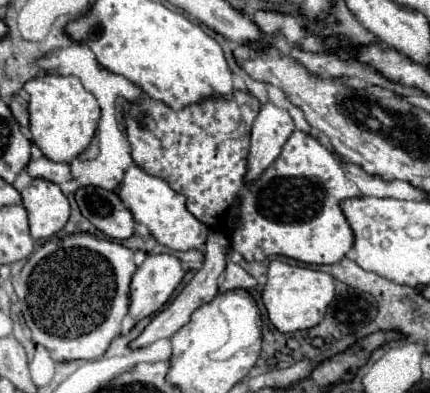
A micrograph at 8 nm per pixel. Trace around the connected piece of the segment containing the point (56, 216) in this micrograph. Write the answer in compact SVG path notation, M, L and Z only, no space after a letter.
M32 179L30 185L20 191L20 195L22 195L22 205L28 213L32 239L52 239L66 225L70 217L70 203L56 183L46 179Z

